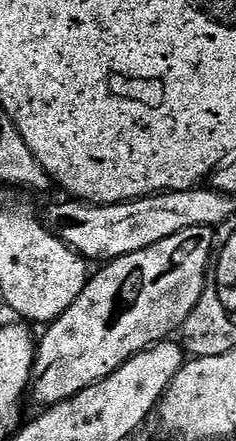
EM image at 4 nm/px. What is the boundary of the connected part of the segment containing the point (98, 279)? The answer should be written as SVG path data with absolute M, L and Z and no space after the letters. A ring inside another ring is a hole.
M190 226L186 230L178 230L178 234L170 234L170 238L162 238L162 242L146 250L107 261L101 272L93 271L82 294L78 294L76 301L43 329L44 337L39 337L36 361L32 367L31 399L36 399L40 406L73 400L79 392L114 374L118 366L144 352L150 345L179 333L194 306L198 306L198 298L202 298L213 251L213 229Z

